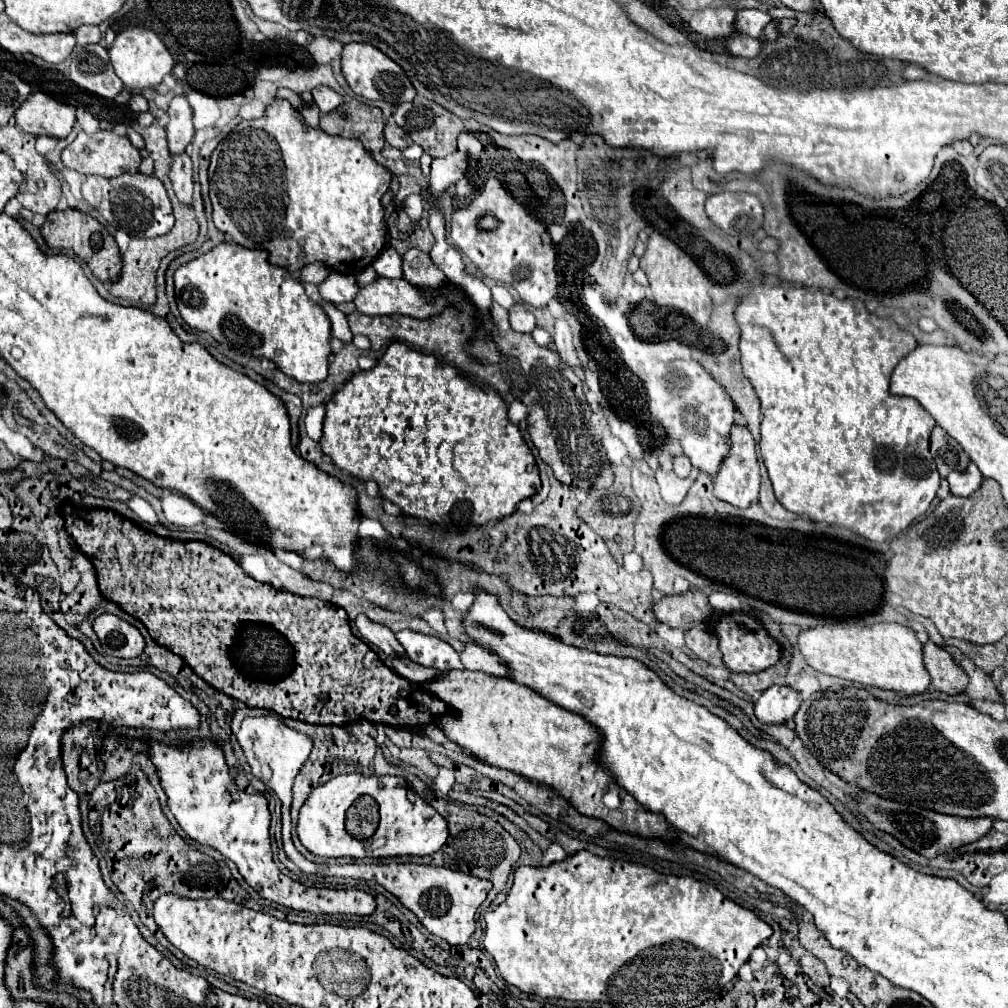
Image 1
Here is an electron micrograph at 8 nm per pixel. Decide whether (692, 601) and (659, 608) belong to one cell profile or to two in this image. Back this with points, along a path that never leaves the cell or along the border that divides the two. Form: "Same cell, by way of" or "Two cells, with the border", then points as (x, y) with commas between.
Same cell, by way of (670, 601)

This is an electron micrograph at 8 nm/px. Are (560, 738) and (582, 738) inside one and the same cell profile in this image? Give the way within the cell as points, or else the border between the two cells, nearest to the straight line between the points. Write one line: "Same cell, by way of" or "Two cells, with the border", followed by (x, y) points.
Same cell, by way of (573, 740)

